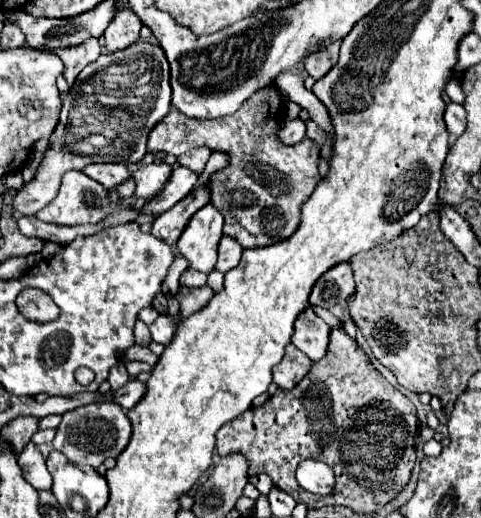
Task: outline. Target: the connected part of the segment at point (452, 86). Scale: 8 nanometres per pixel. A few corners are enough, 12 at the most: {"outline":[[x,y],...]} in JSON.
{"outline":[[459,80],[447,83],[446,94],[452,102],[463,104],[465,94]]}

